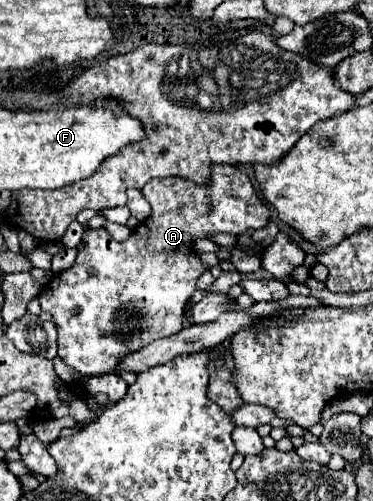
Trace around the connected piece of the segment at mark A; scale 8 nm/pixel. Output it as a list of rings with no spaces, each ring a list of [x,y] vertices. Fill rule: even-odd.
[[[218,166],[212,174],[212,186],[192,186],[182,178],[152,180],[142,188],[144,198],[152,204],[152,214],[140,222],[128,240],[114,240],[104,228],[88,228],[84,232],[84,248],[72,268],[66,268],[50,278],[40,292],[44,312],[50,312],[58,326],[58,356],[82,376],[112,374],[122,358],[142,350],[156,338],[168,338],[184,328],[184,310],[190,296],[196,292],[196,280],[208,266],[200,260],[194,244],[212,234],[246,234],[248,230],[262,230],[270,220],[270,208],[262,204],[250,178],[236,166]]]

